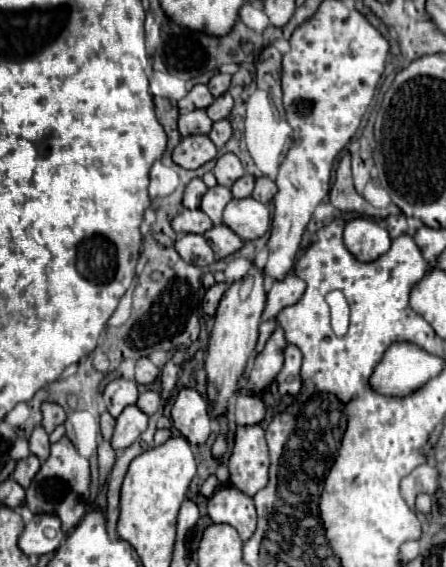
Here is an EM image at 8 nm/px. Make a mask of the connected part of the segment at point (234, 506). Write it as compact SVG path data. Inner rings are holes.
M219 464L217 478L221 486L209 498L207 514L217 524L231 524L239 532L241 540L247 542L257 528L257 510L253 498L229 482L229 470L225 464Z

